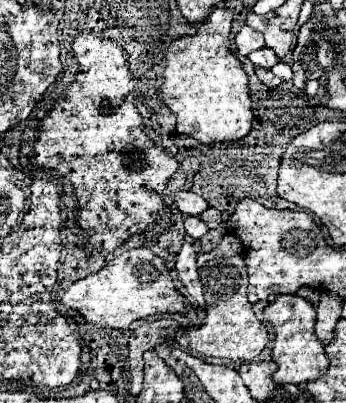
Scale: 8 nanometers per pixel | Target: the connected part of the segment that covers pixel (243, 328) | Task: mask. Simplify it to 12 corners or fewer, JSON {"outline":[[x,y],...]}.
{"outline":[[244,254],[202,268],[206,324],[175,341],[202,356],[254,360],[268,330],[246,296]]}

